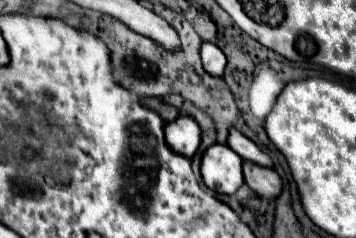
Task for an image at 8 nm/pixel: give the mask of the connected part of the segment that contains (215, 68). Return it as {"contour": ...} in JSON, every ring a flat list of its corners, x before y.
{"contour":[[203,42,201,46,201,60,203,60,203,68,213,74,213,76,223,76,225,70,225,54,219,46,215,46,213,42]]}

